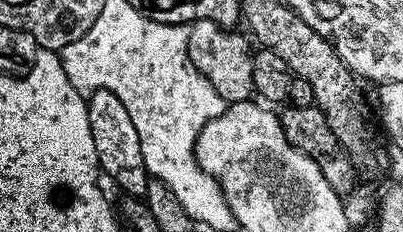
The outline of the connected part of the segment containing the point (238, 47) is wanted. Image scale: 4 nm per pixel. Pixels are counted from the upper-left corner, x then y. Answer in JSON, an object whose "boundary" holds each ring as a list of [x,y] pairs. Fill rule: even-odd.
{"boundary":[[[193,20],[189,25],[189,58],[193,66],[213,86],[217,94],[227,104],[236,104],[242,100],[251,100],[253,86],[253,44],[239,30],[222,28],[212,20]],[[252,46],[252,48],[251,48]]]}

